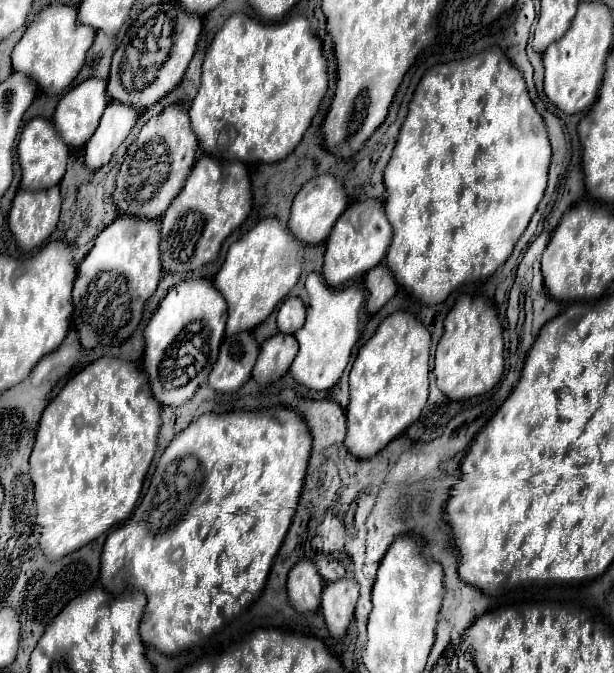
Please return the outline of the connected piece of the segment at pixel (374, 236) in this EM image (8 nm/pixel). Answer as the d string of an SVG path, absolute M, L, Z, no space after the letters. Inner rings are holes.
M368 199L350 205L336 225L332 227L328 241L326 241L326 253L324 253L324 279L332 287L340 287L342 283L364 275L372 267L376 267L384 253L388 251L392 239L392 227L384 213L384 203L380 199Z

